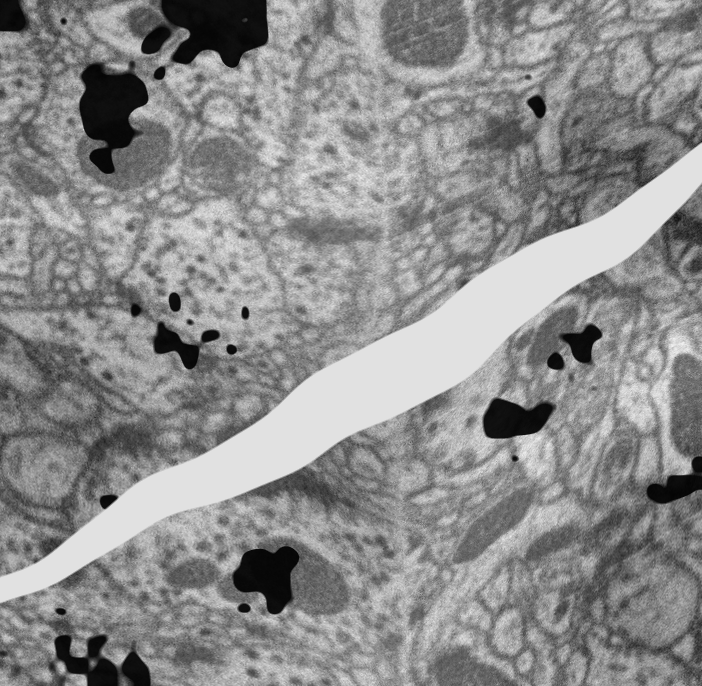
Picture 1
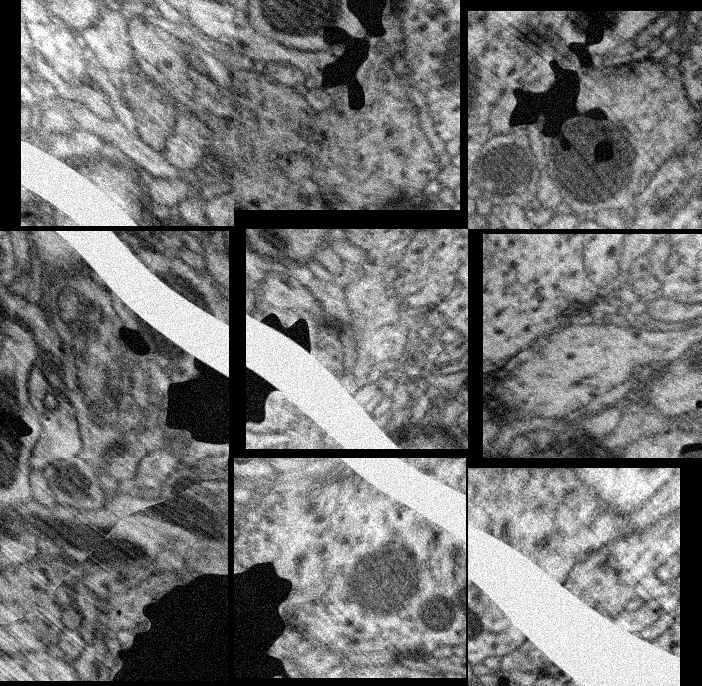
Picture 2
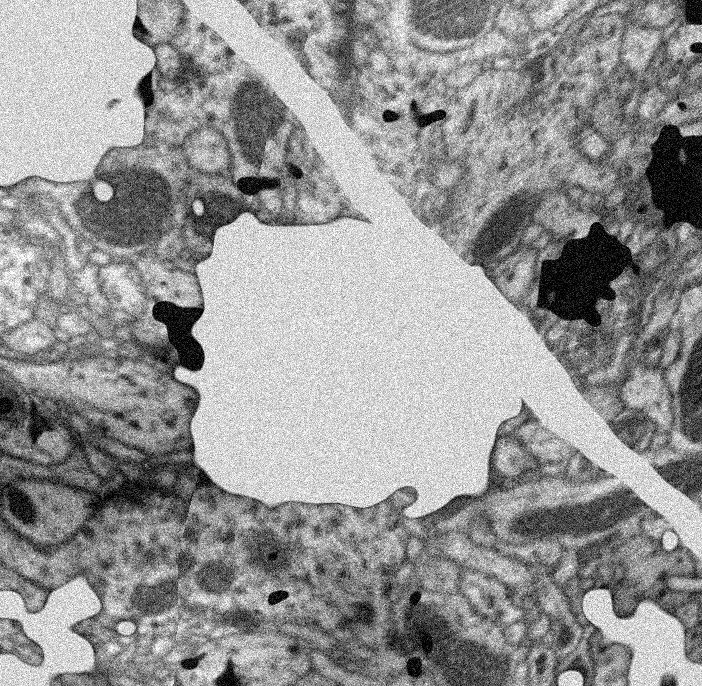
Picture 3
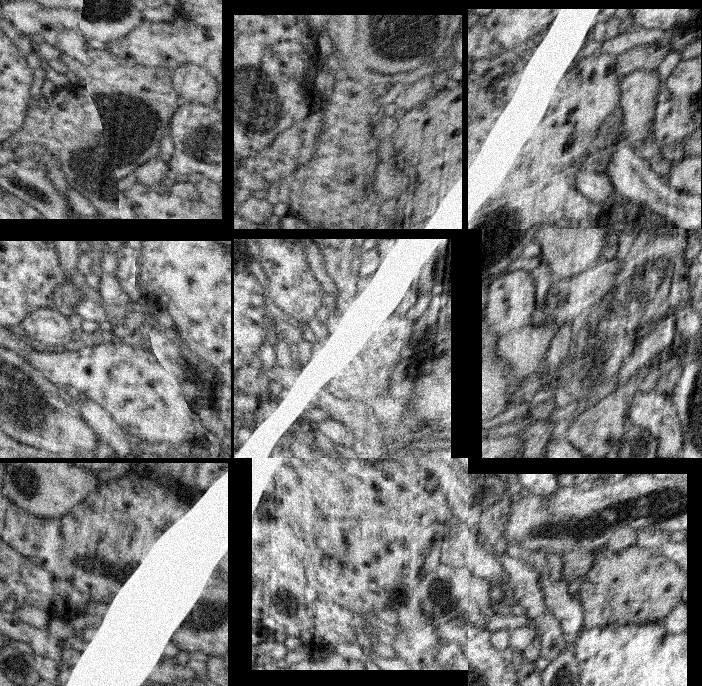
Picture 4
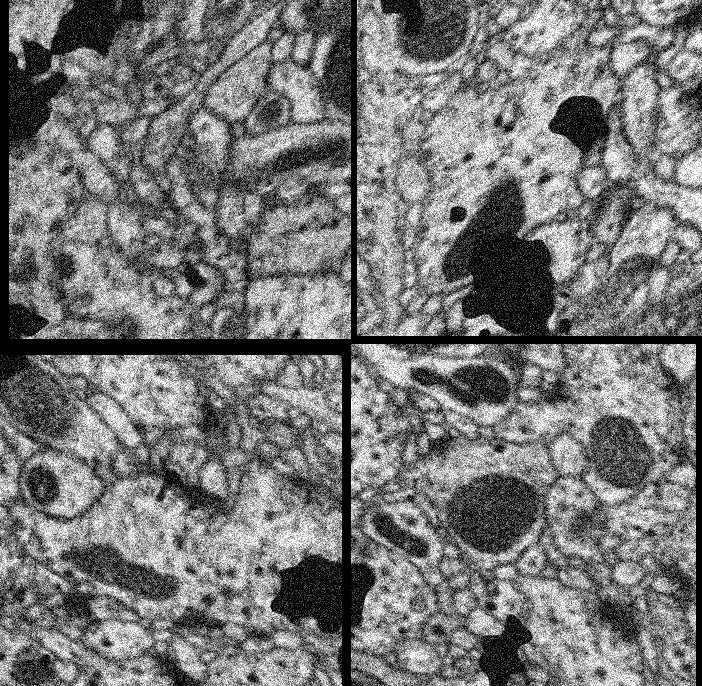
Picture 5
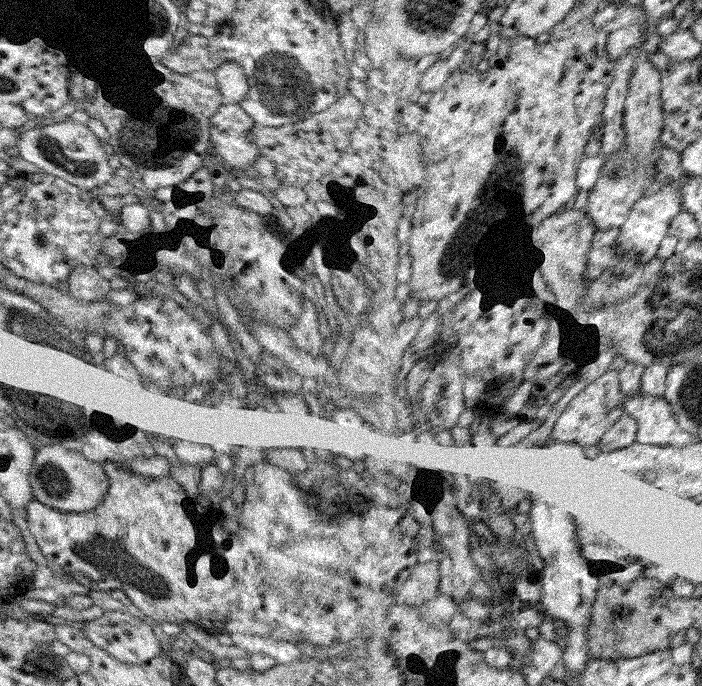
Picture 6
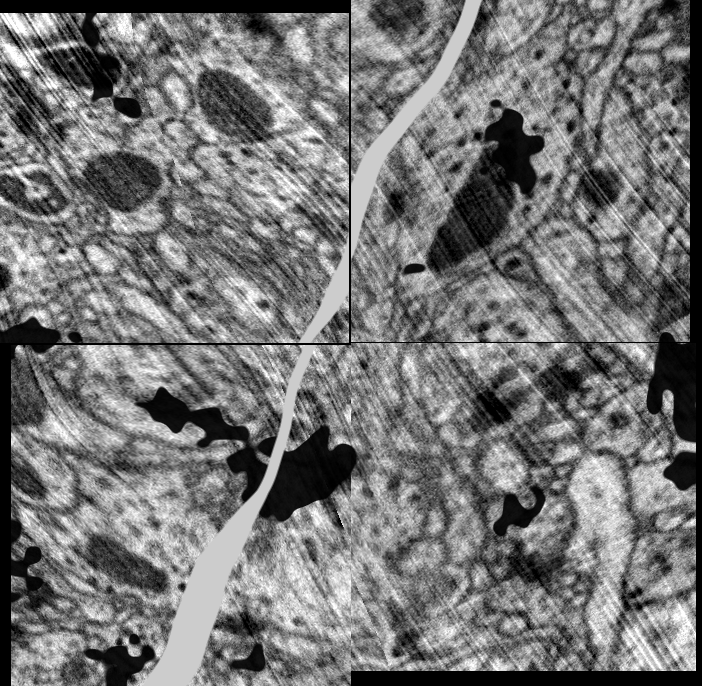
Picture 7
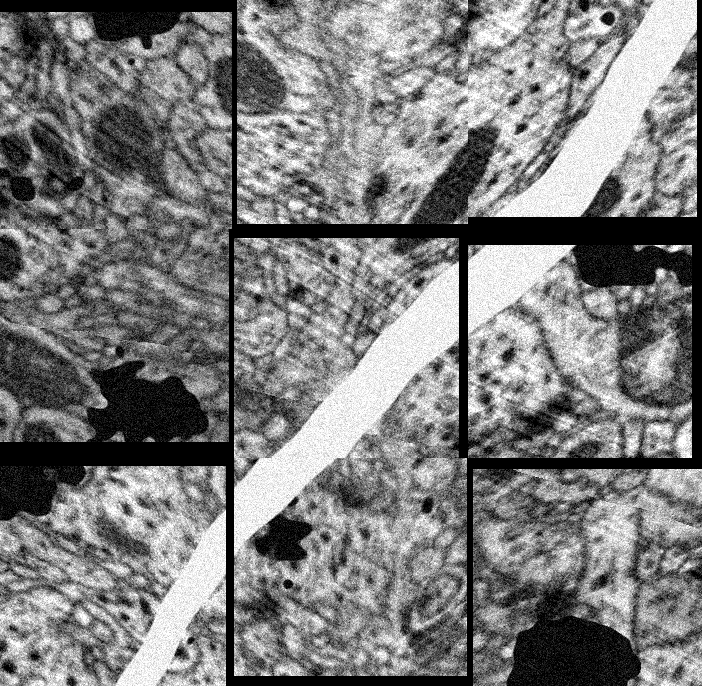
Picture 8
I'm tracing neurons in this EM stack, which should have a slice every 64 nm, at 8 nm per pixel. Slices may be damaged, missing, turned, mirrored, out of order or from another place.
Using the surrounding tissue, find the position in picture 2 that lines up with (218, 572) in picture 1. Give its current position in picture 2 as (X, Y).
(456, 597)

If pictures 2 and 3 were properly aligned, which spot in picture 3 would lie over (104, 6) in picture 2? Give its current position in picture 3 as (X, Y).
(644, 1)

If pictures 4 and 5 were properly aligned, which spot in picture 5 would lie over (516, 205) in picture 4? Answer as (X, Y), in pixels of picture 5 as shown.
(515, 199)

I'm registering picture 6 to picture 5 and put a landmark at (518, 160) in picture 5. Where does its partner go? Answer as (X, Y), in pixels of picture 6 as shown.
(517, 148)

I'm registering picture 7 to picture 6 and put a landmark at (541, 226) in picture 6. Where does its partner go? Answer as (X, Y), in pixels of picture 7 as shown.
(531, 229)

